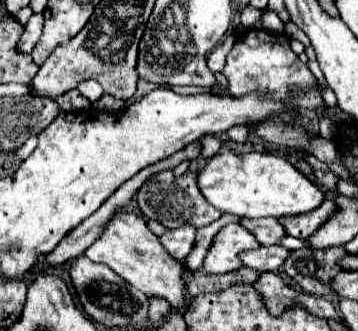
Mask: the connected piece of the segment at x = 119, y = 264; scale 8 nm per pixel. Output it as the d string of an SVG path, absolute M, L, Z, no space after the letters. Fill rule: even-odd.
M116 211L114 217L102 229L102 235L84 251L94 263L108 265L124 281L134 285L148 297L164 297L174 309L186 309L186 269L180 261L170 259L166 249L158 243L158 237L152 235L146 227L146 221L134 213Z

